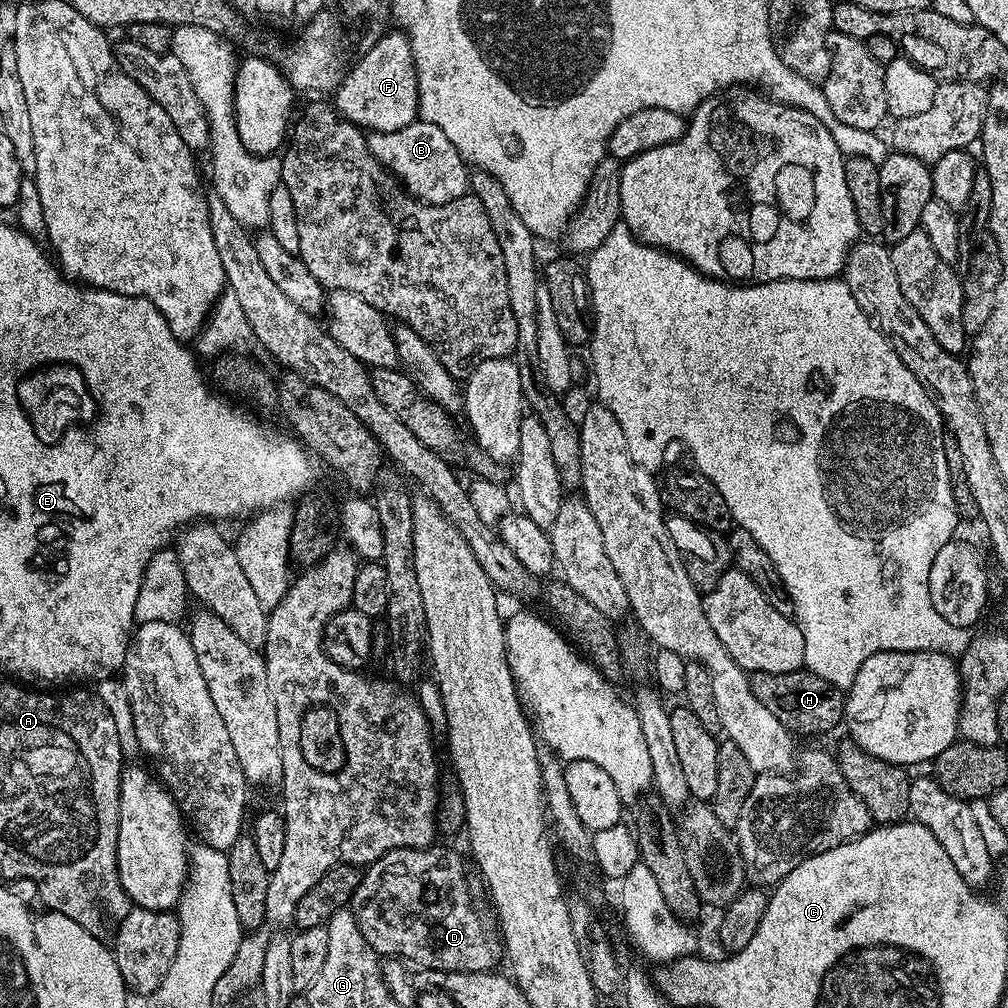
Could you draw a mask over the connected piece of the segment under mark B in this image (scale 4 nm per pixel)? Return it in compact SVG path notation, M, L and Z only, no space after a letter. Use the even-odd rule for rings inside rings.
M417 118L402 130L368 132L370 154L378 158L383 168L388 169L400 181L409 197L422 204L445 204L465 195L470 188L470 168L454 150L454 142L430 122Z

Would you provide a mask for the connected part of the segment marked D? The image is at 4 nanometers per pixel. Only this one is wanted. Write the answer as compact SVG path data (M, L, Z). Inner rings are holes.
M395 848L367 865L350 905L362 930L362 938L370 942L384 958L403 958L434 972L487 972L493 967L498 940L488 933L478 909L472 905L464 860L448 848Z

